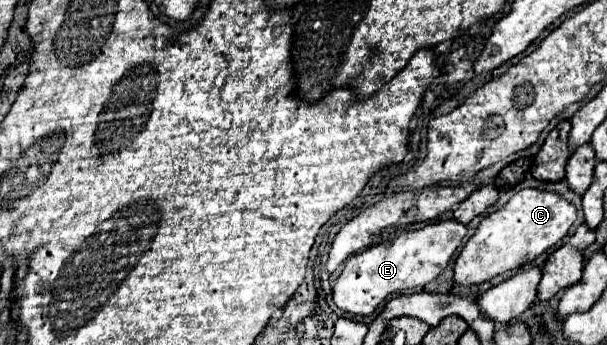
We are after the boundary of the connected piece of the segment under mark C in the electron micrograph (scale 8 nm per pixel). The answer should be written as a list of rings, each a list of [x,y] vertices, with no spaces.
[[[527,187],[517,191],[503,209],[487,215],[475,235],[465,243],[455,261],[455,281],[461,285],[479,285],[495,275],[519,269],[557,245],[575,221],[575,207],[563,195]]]

